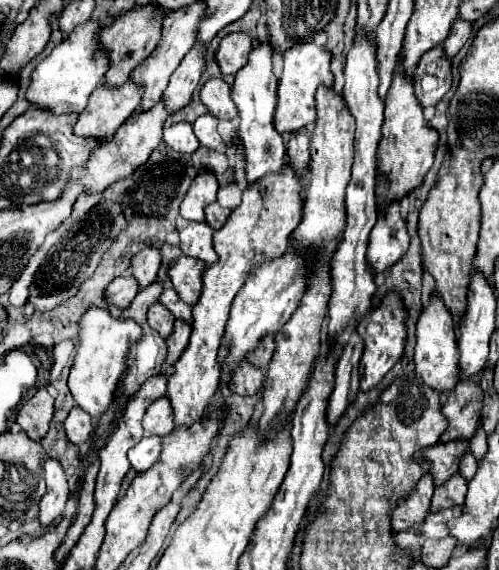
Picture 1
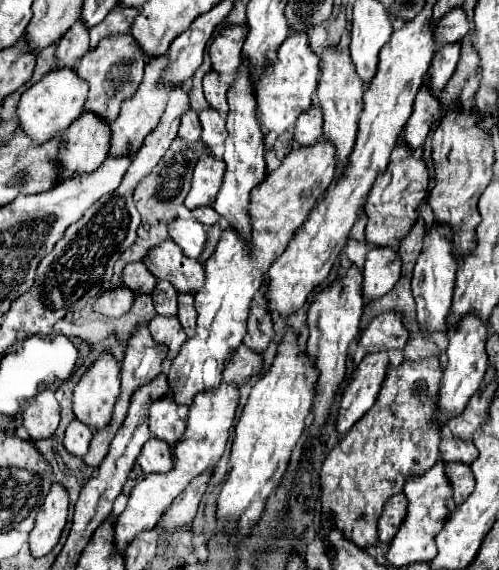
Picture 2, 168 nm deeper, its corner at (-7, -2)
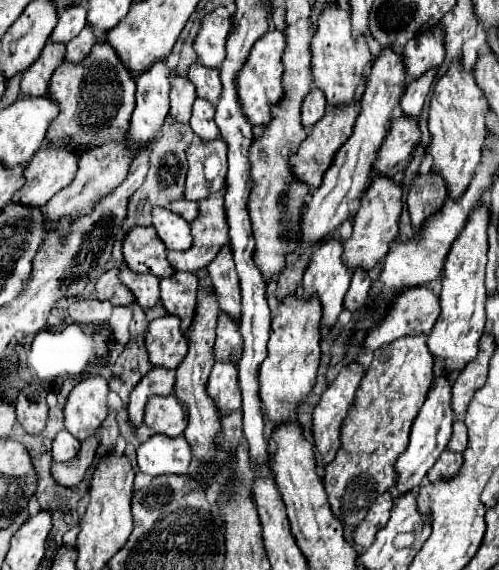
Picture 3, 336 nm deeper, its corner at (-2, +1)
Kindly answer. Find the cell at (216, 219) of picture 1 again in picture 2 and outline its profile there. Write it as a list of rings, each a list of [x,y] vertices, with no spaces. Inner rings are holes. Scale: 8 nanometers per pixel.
[[[199,206],[199,208],[191,210],[191,214],[193,214],[193,218],[195,218],[197,222],[201,222],[203,226],[213,226],[215,222],[221,220],[221,216],[219,216],[213,208],[209,208],[209,206]]]

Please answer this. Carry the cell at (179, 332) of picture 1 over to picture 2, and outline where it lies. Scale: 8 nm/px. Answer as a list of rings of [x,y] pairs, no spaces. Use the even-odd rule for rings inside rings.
[[[179,292],[177,300],[179,300],[179,310],[177,310],[177,318],[185,330],[185,334],[191,338],[191,334],[195,334],[195,308],[193,308],[193,296],[195,292]]]

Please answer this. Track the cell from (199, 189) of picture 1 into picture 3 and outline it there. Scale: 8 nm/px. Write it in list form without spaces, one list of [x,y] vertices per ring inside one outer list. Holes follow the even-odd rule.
[[[218,137],[214,141],[194,141],[188,151],[188,177],[184,197],[188,201],[202,201],[226,183],[226,143]]]

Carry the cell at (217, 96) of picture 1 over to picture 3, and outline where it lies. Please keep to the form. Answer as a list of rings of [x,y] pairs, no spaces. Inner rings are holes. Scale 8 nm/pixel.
[[[194,63],[188,71],[188,79],[196,85],[198,97],[210,101],[212,105],[218,103],[220,91],[222,91],[218,69],[210,69],[210,67],[204,67],[202,63]]]

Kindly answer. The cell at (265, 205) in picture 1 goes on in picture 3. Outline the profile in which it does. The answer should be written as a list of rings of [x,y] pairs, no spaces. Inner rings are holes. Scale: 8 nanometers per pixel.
[[[358,101],[348,107],[336,107],[336,109],[326,111],[326,115],[314,125],[310,135],[302,141],[302,147],[298,147],[298,151],[290,157],[290,171],[296,181],[304,183],[306,187],[314,187],[314,189],[318,189],[322,185],[322,175],[326,173],[326,169],[334,161],[334,153],[352,135],[352,127],[358,117],[358,111],[360,111]]]

